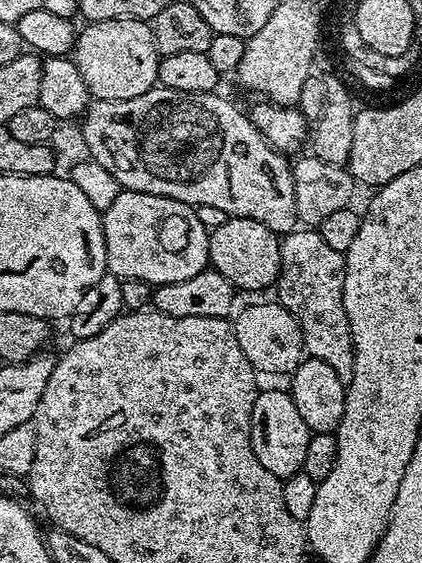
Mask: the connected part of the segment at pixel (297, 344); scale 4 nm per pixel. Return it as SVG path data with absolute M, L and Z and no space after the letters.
M277 301L250 303L242 312L240 311L232 319L236 345L240 345L240 350L244 352L244 357L248 357L255 372L263 376L264 374L283 375L283 377L293 375L304 358L302 334L296 317L292 317L292 313L288 313L288 309L284 309Z

